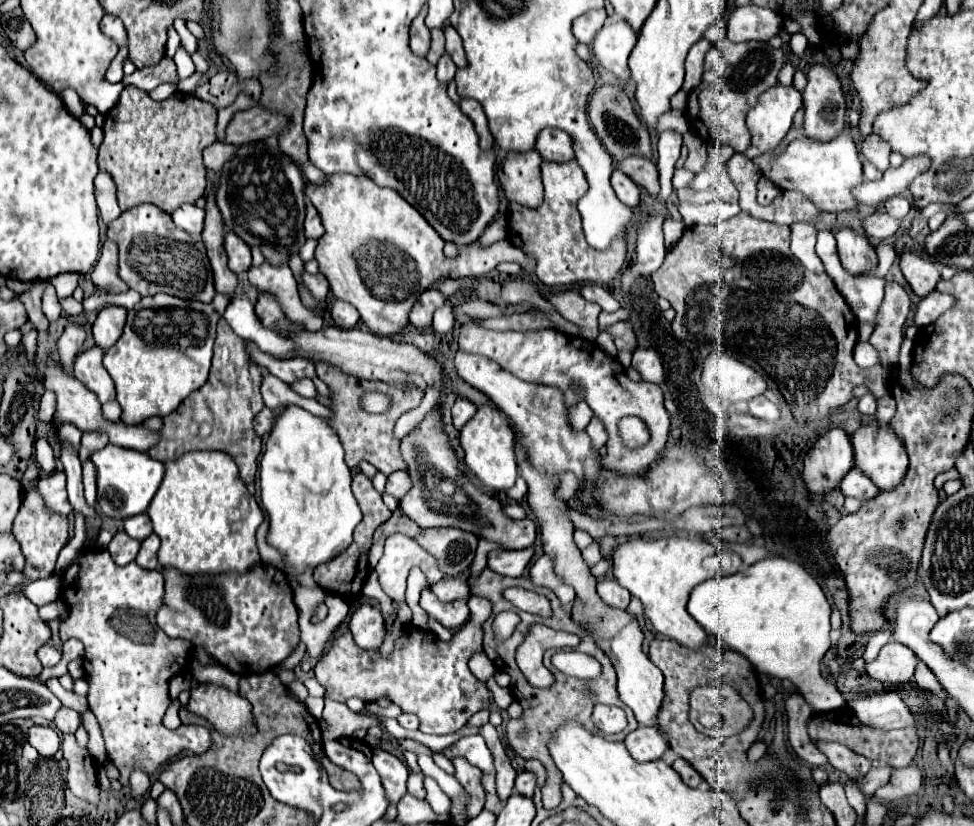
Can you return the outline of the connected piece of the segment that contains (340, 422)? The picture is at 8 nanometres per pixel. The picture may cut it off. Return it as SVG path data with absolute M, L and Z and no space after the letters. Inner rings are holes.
M315 359L315 371L317 371L317 377L329 387L331 391L331 413L333 417L327 419L329 427L335 429L335 433L339 435L341 439L341 445L345 449L345 463L351 467L351 469L359 469L359 463L361 461L369 461L377 471L381 471L383 475L391 475L393 471L397 469L403 469L407 471L405 467L405 461L401 459L401 439L397 439L393 435L393 427L395 427L395 421L409 409L415 409L417 403L421 401L423 397L423 391L419 387L391 387L387 383L379 383L379 381L363 381L359 377L353 377L349 373L343 373L341 369L325 363L325 361L319 361ZM363 391L383 391L383 393L389 393L393 397L393 405L387 413L381 413L381 415L373 415L373 413L365 413L359 405L359 397L363 395Z

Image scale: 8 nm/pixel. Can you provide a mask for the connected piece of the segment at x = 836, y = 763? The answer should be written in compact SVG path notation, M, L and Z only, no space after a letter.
M813 741L813 743L823 755L827 755L829 765L833 765L835 769L847 775L853 775L855 771L859 775L865 775L871 769L871 761L867 757L853 753L849 747L841 743L827 743L827 741Z

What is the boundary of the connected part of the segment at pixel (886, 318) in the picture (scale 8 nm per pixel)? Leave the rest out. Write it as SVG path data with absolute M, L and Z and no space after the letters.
M889 281L885 285L885 299L877 311L875 331L869 339L879 351L881 365L889 371L897 365L897 351L903 341L903 325L909 315L909 305L911 301L905 289L899 283Z

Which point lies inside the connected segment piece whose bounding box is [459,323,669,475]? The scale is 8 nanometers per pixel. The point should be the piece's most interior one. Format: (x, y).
(550, 357)

